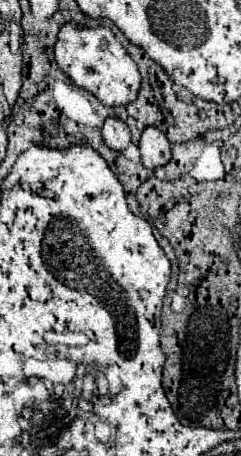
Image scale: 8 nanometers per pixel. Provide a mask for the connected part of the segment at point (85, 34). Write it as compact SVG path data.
M73 22L63 24L57 34L55 62L65 74L69 74L73 84L91 90L95 98L107 106L123 106L137 98L141 84L139 70L131 60L131 56L121 46L121 42L115 38L115 34L105 26L85 28Z

